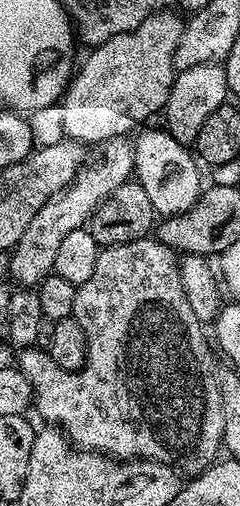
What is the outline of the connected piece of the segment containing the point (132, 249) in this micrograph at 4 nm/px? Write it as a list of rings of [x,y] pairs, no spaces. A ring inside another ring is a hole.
[[[147,238],[145,240],[137,240],[136,242],[124,242],[123,244],[117,244],[111,248],[102,248],[98,253],[96,258],[96,266],[92,269],[92,274],[88,278],[88,282],[77,285],[78,293],[76,294],[76,302],[74,303],[74,319],[80,322],[80,326],[84,330],[84,338],[86,339],[86,363],[82,365],[79,372],[69,372],[68,370],[60,370],[60,366],[56,366],[56,362],[52,362],[49,351],[39,350],[37,347],[24,348],[17,353],[18,361],[16,361],[16,367],[19,372],[22,372],[28,378],[32,389],[32,404],[36,409],[38,407],[38,412],[43,416],[43,421],[49,422],[51,425],[60,426],[61,431],[65,433],[67,437],[79,449],[82,450],[110,450],[106,448],[114,448],[113,455],[118,458],[141,458],[146,462],[161,462],[163,464],[173,465],[174,460],[178,460],[181,456],[187,456],[190,460],[206,460],[202,462],[210,462],[219,455],[220,449],[223,447],[222,443],[222,399],[220,398],[220,390],[218,389],[218,378],[216,375],[216,363],[210,357],[210,344],[206,341],[206,336],[202,333],[202,328],[204,328],[203,321],[200,321],[196,318],[196,314],[192,314],[192,306],[188,306],[188,298],[184,294],[184,286],[180,282],[180,274],[178,273],[179,261],[176,259],[176,253],[173,248],[166,248],[162,244],[158,243],[157,239]]]

